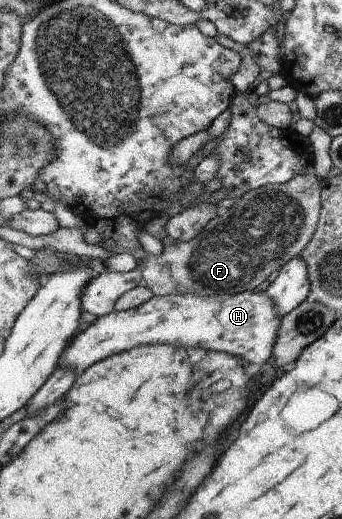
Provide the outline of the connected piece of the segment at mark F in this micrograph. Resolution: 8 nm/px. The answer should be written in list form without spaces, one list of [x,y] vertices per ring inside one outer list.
[[[311,167],[304,174],[290,178],[282,184],[270,183],[258,188],[247,190],[229,208],[220,208],[218,213],[208,221],[208,224],[190,240],[180,242],[170,240],[166,236],[164,226],[169,219],[167,215],[150,220],[144,230],[162,243],[163,249],[159,256],[148,255],[138,261],[141,283],[152,296],[186,293],[198,296],[214,296],[236,294],[242,291],[254,290],[264,282],[269,274],[276,274],[282,264],[299,256],[301,250],[308,244],[318,216],[320,216],[320,183]]]

